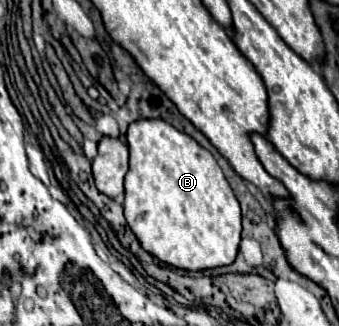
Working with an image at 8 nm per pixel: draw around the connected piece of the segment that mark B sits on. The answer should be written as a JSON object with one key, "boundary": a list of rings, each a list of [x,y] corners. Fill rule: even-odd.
{"boundary":[[[140,119],[126,133],[130,169],[124,189],[124,217],[142,249],[162,263],[204,271],[230,265],[240,245],[240,205],[216,159],[190,135],[162,119]]]}

